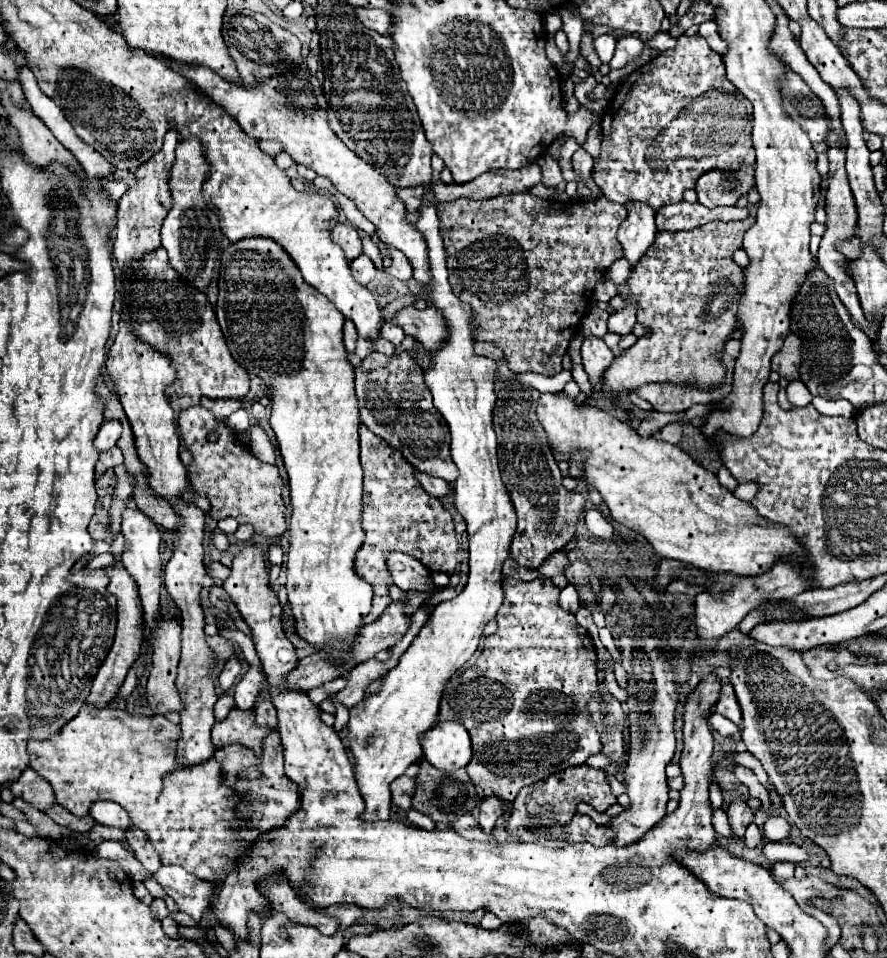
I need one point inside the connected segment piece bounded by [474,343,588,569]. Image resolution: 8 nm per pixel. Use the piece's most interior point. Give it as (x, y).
(546, 511)

